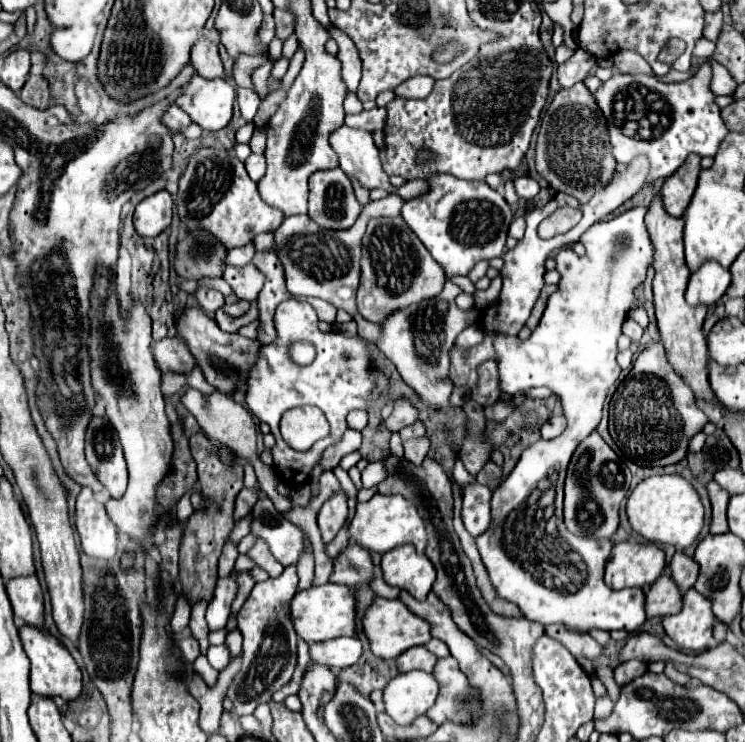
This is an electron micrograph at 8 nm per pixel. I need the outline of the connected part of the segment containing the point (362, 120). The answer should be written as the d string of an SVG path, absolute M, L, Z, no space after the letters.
M373 107L371 111L361 111L357 115L347 115L345 125L355 127L355 129L365 129L365 131L379 131L385 125L385 109L383 107Z

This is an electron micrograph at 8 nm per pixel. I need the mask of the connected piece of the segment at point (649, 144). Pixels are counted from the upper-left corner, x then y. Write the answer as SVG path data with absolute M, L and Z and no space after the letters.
M701 65L697 75L681 83L663 83L655 75L623 75L615 71L593 95L607 119L617 163L629 163L633 157L645 155L651 165L647 179L655 181L657 177L673 175L689 153L713 157L729 129L721 119L721 109L715 103L709 83L709 65Z

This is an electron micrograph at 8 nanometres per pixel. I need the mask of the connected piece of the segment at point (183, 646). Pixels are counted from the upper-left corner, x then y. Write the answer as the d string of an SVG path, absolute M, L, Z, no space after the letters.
M181 637L179 639L179 651L181 651L181 657L191 665L197 657L199 657L199 643L195 637Z

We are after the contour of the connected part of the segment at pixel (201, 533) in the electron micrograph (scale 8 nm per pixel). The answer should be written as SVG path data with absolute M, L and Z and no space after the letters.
M203 435L191 437L191 453L197 463L201 491L209 499L213 499L213 503L207 503L205 511L197 511L189 517L179 549L179 583L183 587L187 603L195 605L197 601L209 603L213 599L213 589L217 583L217 559L227 535L233 529L233 501L243 489L243 465L235 463L233 467L229 467L221 463L221 459L217 457L217 447L211 445L209 439Z

